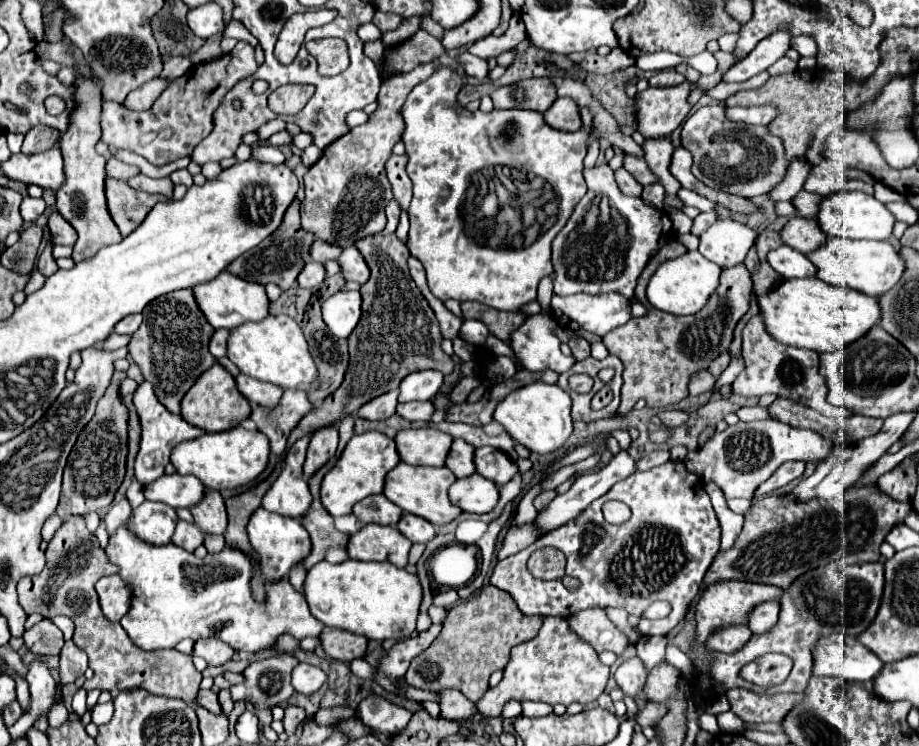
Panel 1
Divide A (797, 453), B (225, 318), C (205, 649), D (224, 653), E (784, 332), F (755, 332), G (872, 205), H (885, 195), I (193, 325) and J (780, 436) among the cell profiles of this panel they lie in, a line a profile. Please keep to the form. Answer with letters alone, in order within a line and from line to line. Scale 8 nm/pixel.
A J
B
C D
E
F
G
H
I

